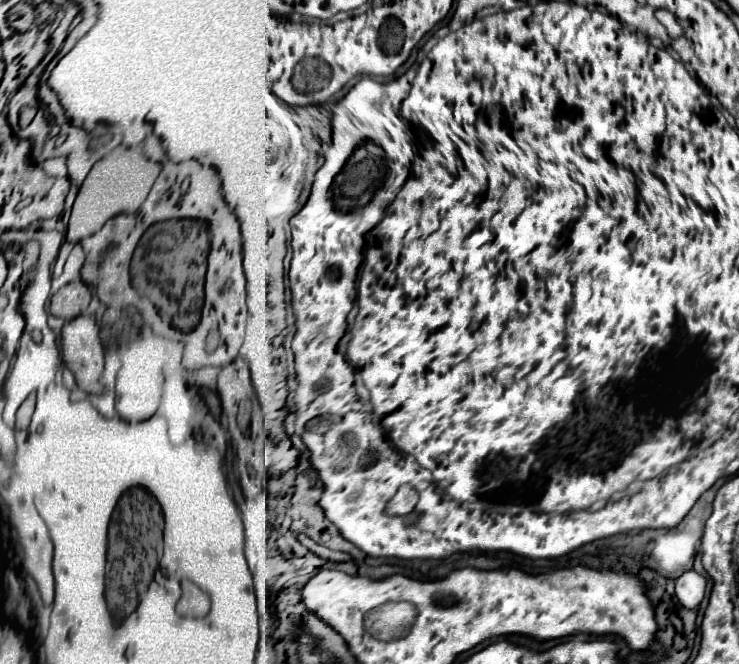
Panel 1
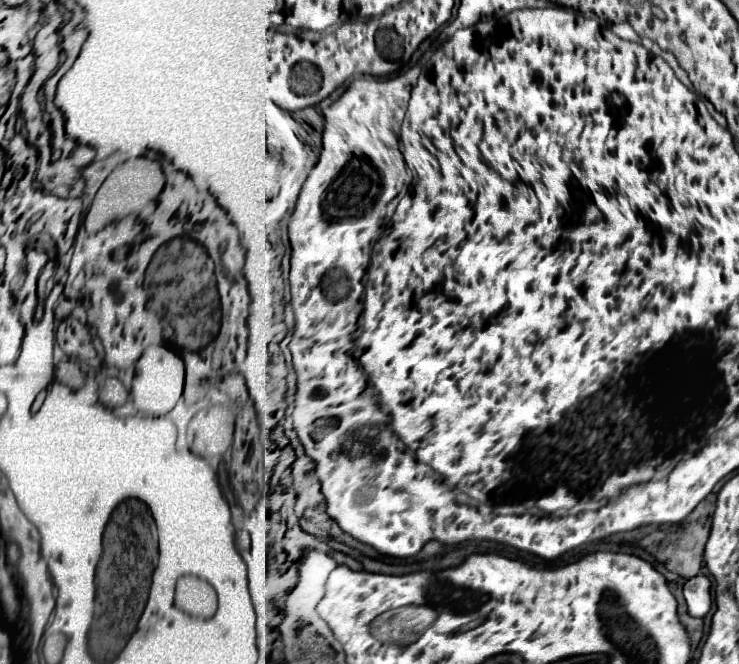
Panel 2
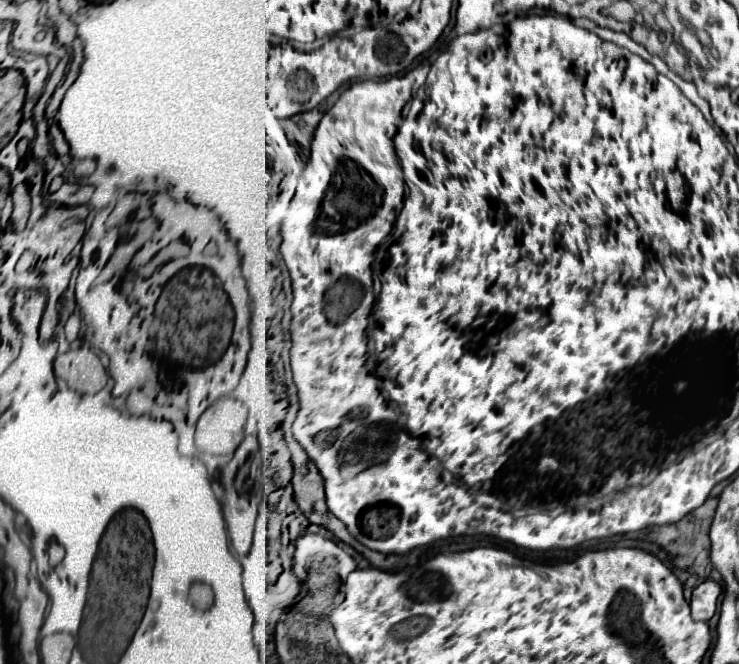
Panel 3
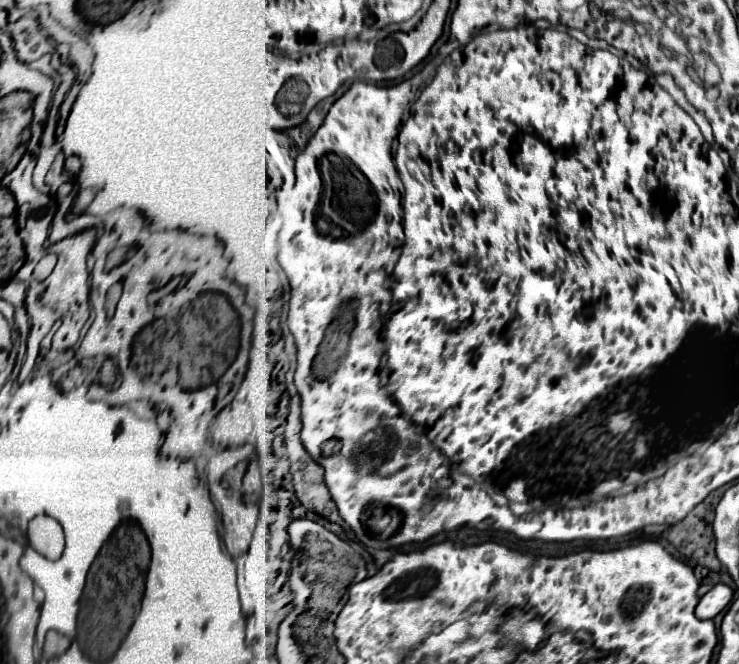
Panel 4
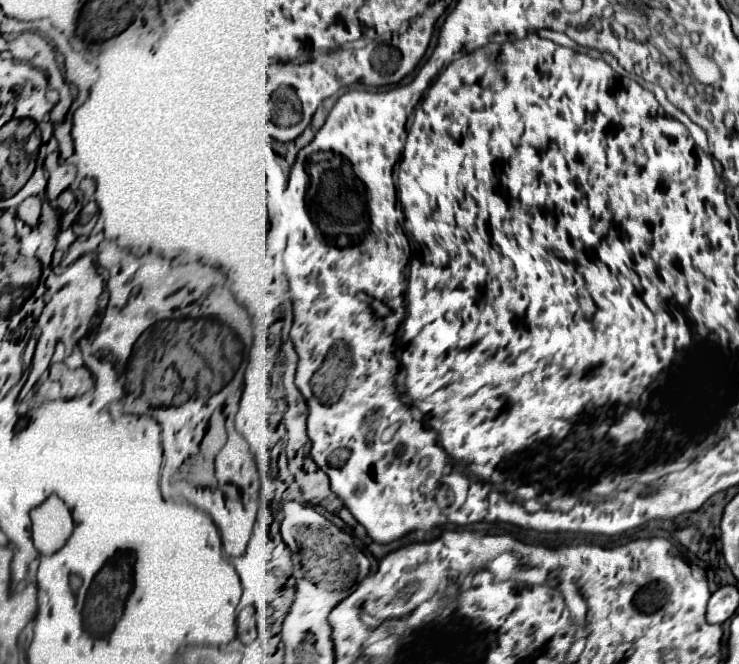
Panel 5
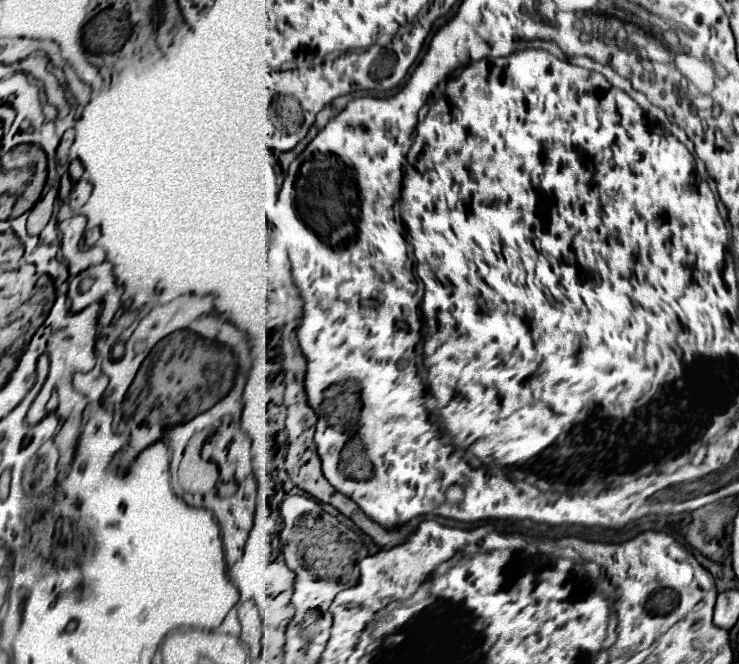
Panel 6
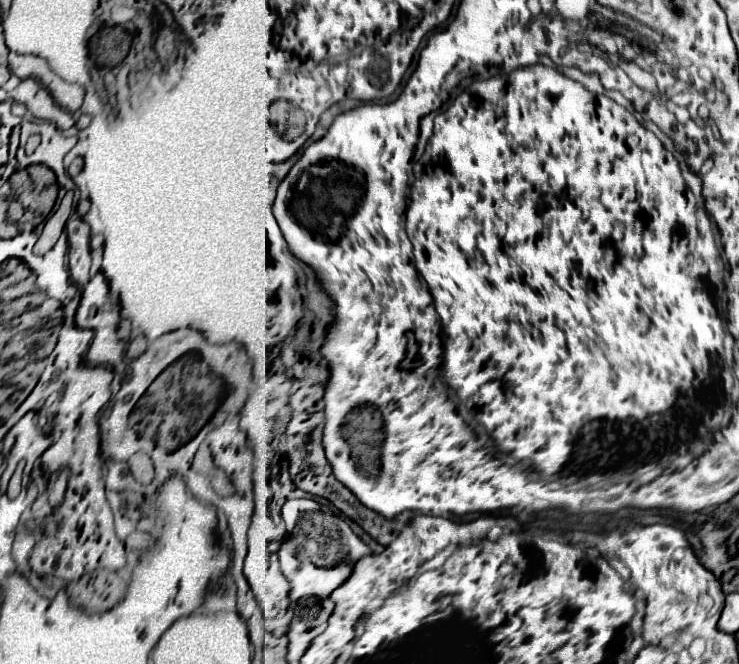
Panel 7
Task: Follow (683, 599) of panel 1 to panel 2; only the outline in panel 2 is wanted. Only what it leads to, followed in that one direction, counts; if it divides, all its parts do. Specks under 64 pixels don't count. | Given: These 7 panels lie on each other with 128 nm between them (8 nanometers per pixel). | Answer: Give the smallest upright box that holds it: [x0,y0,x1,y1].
[684,576,712,618]

